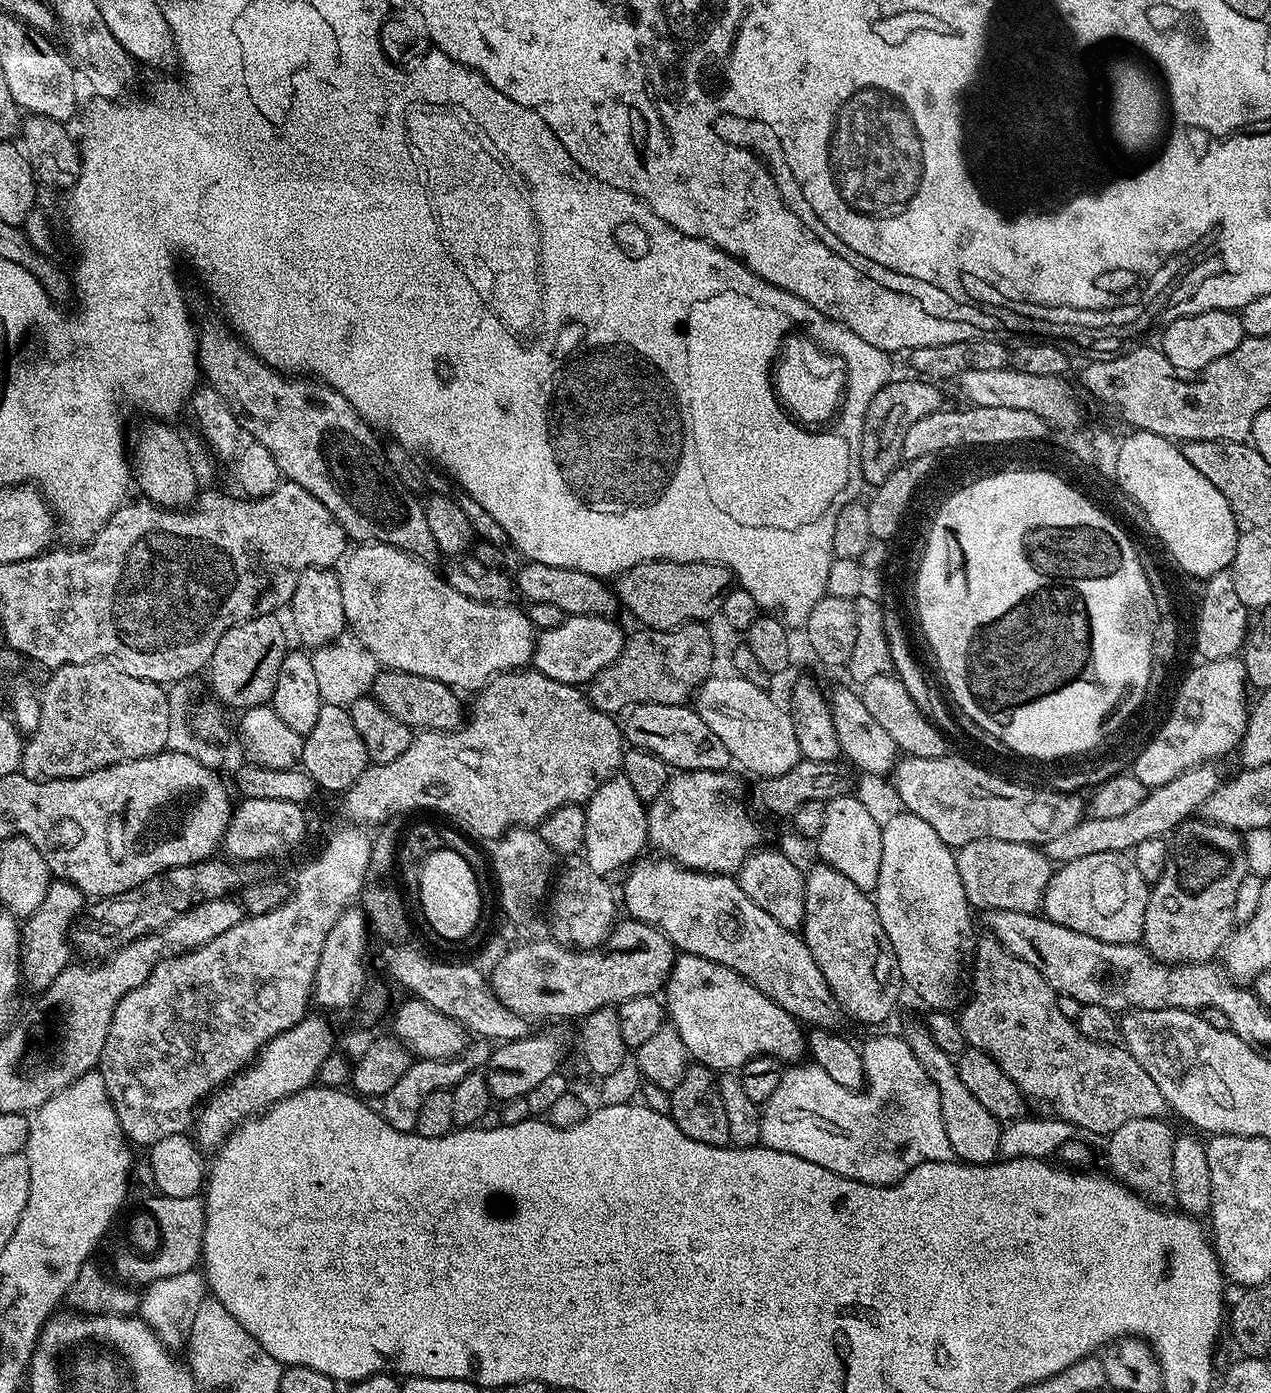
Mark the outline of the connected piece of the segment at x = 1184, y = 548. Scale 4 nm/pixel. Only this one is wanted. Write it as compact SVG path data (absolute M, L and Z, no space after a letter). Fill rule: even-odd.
M1132 430L1116 448L1116 481L1122 491L1130 494L1149 514L1150 522L1156 527L1159 536L1164 536L1166 550L1174 553L1183 567L1190 569L1198 576L1213 576L1216 572L1231 569L1238 529L1234 514L1226 498L1214 487L1210 478L1198 474L1190 462L1186 462L1183 451L1173 441L1158 434Z

